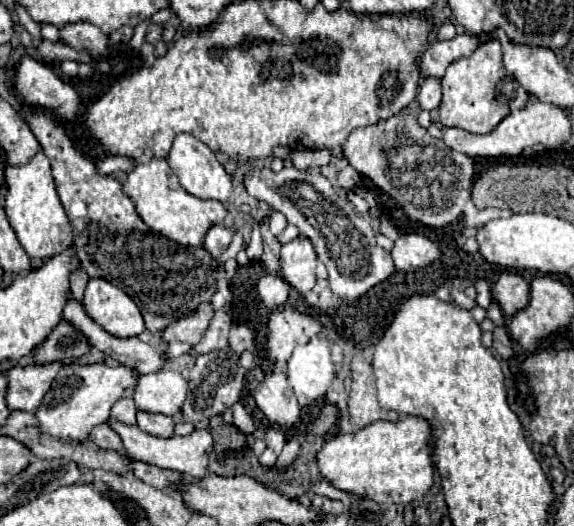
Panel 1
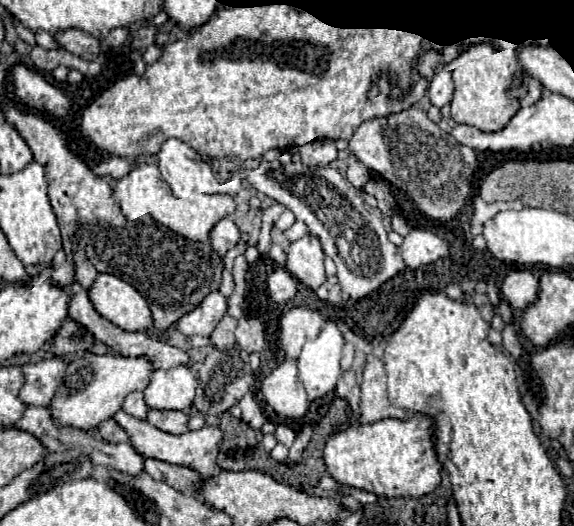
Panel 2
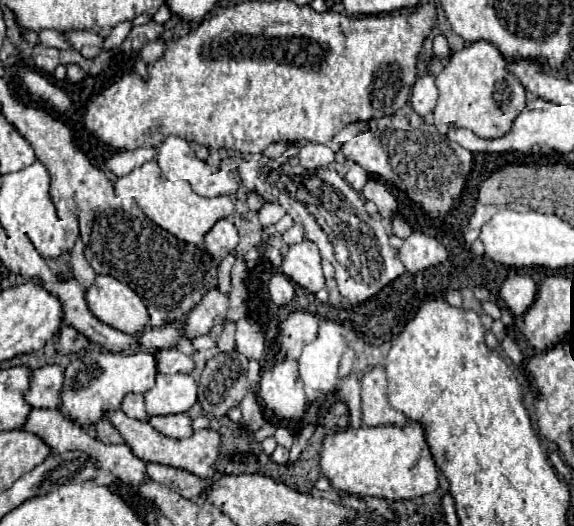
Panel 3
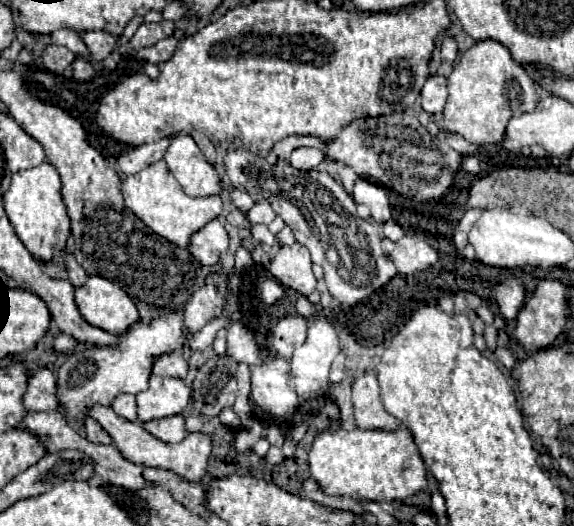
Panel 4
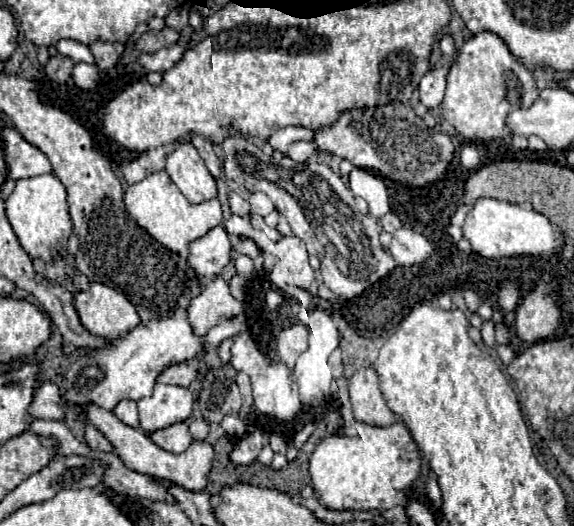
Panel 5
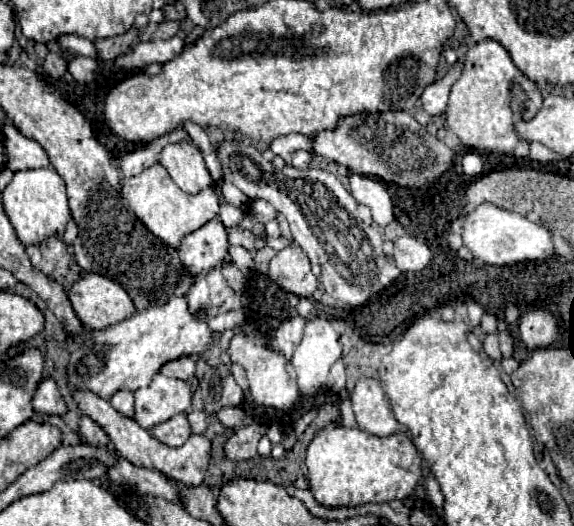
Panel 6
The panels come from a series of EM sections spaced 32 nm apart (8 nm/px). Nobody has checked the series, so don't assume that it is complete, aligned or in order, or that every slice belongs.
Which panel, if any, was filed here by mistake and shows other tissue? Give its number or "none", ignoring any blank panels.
none

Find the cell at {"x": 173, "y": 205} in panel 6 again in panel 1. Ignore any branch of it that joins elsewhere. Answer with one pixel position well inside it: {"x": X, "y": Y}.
{"x": 161, "y": 201}

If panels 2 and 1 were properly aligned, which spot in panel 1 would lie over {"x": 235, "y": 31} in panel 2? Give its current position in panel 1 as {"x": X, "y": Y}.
{"x": 244, "y": 26}

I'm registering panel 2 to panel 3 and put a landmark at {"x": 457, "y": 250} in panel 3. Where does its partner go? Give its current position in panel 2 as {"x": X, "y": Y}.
{"x": 457, "y": 247}

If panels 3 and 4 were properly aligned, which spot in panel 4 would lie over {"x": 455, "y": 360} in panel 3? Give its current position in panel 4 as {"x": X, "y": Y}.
{"x": 446, "y": 362}

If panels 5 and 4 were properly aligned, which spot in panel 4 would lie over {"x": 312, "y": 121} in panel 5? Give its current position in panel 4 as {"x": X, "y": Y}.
{"x": 315, "y": 129}

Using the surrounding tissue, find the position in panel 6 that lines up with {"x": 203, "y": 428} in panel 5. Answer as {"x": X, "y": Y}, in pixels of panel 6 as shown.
{"x": 200, "y": 420}

